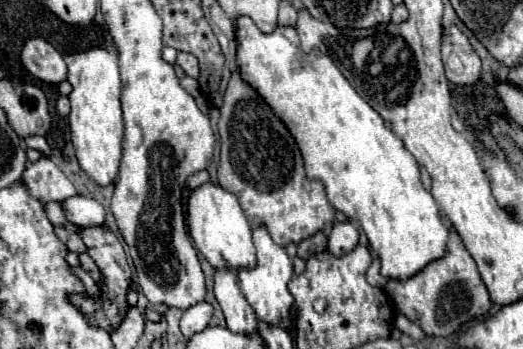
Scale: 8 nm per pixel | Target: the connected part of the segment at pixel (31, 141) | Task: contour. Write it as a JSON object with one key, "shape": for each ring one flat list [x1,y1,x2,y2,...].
{"shape":[[31,135,31,137,25,139,25,143,27,143,27,147,31,147,31,149,39,149,39,151,43,151,45,155,51,153,51,149,49,149,45,137,41,137,41,135]]}

